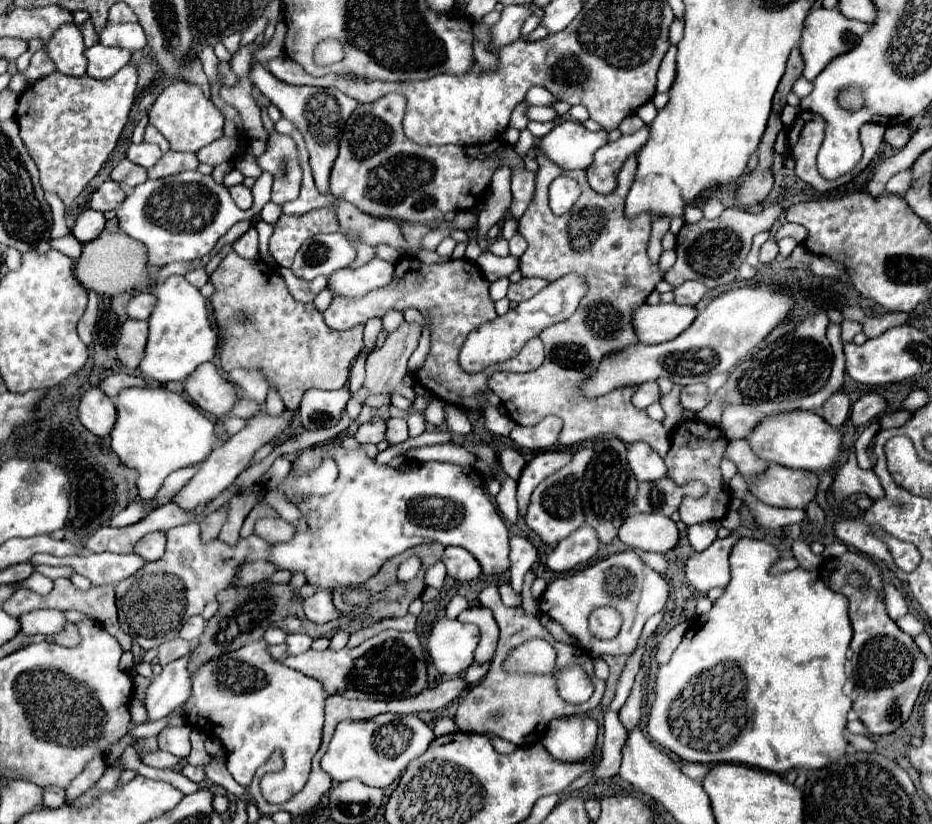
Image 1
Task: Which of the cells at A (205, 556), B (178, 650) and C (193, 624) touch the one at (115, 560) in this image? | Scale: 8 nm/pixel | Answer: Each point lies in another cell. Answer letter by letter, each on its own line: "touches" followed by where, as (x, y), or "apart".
A: touches (130, 575)
B: apart
C: apart

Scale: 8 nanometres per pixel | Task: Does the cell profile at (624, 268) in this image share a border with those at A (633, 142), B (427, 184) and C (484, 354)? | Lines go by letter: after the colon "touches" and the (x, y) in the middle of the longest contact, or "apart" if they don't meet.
A: touches (616, 179)
B: touches (532, 197)
C: touches (578, 304)

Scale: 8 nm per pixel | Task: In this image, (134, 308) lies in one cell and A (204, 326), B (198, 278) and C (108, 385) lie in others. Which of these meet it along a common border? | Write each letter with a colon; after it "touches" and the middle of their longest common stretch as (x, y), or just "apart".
A: touches (155, 304)
B: apart
C: apart

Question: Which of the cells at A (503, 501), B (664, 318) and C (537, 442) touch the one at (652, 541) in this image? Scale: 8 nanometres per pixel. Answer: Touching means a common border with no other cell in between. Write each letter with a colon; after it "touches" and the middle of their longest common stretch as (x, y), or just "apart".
A: apart
B: apart
C: apart

